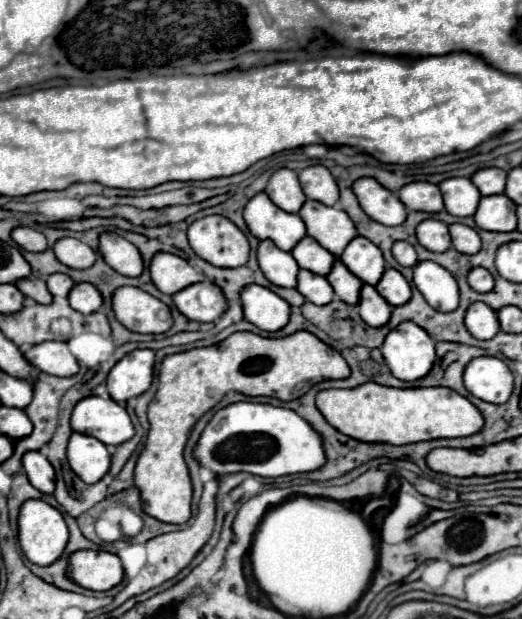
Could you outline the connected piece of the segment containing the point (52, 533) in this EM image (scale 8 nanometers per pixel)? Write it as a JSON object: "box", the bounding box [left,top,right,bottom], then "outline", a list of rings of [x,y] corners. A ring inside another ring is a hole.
{"box":[18,499,68,567],"outline":[[[32,499],[20,509],[18,541],[32,563],[42,567],[52,565],[66,549],[68,525],[58,509]]]}

